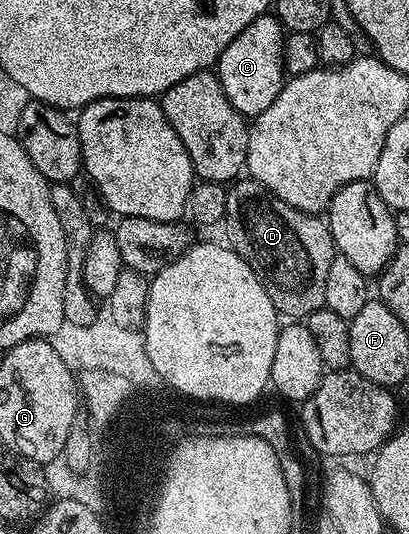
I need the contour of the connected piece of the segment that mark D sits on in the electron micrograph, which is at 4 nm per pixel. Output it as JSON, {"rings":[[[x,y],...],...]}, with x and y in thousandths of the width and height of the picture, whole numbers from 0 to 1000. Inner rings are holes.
{"rings":[[[599,330],[572,339],[557,350],[555,397],[545,429],[560,448],[557,459],[633,517],[653,554],[663,554],[663,569],[680,590],[707,599],[743,599],[760,584],[787,579],[795,571],[795,541],[800,539],[800,509],[809,502],[809,487],[819,479],[814,444],[804,433],[802,414],[773,401],[753,401],[665,363],[643,345]]]}

